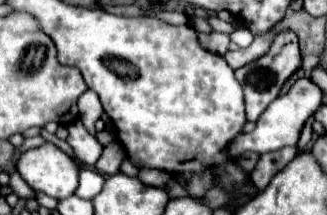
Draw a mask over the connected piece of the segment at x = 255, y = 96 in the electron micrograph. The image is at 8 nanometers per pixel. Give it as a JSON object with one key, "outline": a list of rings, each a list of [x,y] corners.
{"outline":[[[284,28],[282,32],[276,34],[270,50],[254,60],[252,64],[246,64],[236,70],[236,80],[244,86],[244,102],[246,102],[246,118],[248,122],[256,122],[258,116],[266,110],[266,106],[280,94],[284,82],[302,66],[302,56],[300,56],[300,46],[298,46],[298,36],[294,30]]]}

